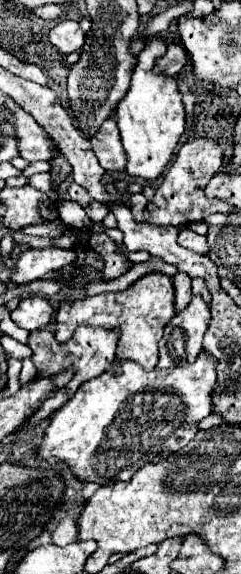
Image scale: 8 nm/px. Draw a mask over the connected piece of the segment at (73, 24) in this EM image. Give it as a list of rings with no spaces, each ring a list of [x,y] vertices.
[[[59,21],[51,33],[49,33],[49,41],[61,51],[61,53],[73,53],[79,51],[83,47],[85,41],[85,33],[79,27],[79,21]]]

